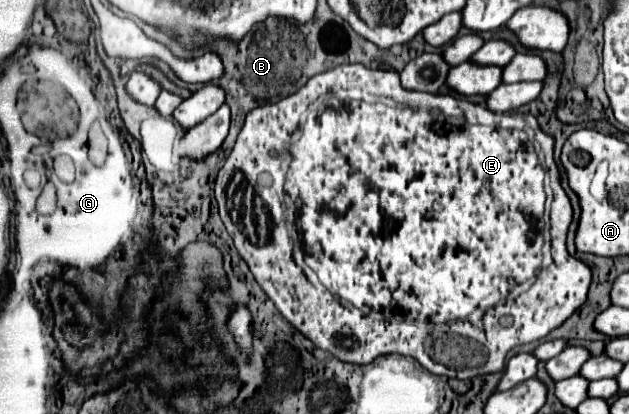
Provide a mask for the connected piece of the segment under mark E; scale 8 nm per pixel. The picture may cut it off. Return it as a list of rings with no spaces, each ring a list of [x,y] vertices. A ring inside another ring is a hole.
[[[340,64],[340,66],[336,66],[336,68],[332,68],[332,70],[328,70],[328,72],[322,72],[322,74],[316,74],[316,76],[314,76],[314,78],[310,78],[310,80],[308,80],[308,82],[306,82],[306,84],[304,84],[304,86],[302,86],[302,88],[298,88],[298,92],[294,92],[294,94],[290,94],[290,96],[286,96],[286,98],[282,98],[282,100],[278,100],[278,102],[266,102],[266,104],[262,104],[262,106],[256,106],[256,108],[252,108],[252,110],[250,110],[250,112],[248,112],[248,114],[246,114],[246,118],[244,118],[244,124],[242,124],[242,130],[240,130],[240,132],[238,132],[238,138],[236,138],[236,144],[234,144],[234,148],[232,148],[232,152],[230,152],[230,156],[228,156],[228,158],[226,158],[226,162],[224,162],[224,166],[222,166],[222,168],[220,168],[220,172],[218,172],[218,178],[216,178],[216,188],[214,188],[214,192],[216,192],[216,202],[218,202],[218,206],[220,206],[220,216],[222,216],[222,222],[224,222],[224,226],[226,226],[226,230],[228,230],[228,234],[230,234],[230,238],[232,238],[232,240],[234,240],[234,246],[236,246],[236,250],[238,250],[238,254],[240,254],[240,256],[242,256],[242,260],[244,260],[244,262],[246,262],[246,264],[248,264],[248,268],[250,268],[250,272],[252,272],[252,274],[254,274],[254,278],[256,278],[256,282],[258,282],[258,284],[260,284],[260,288],[262,288],[262,290],[264,290],[264,292],[266,292],[266,296],[268,296],[268,298],[270,298],[270,300],[272,300],[272,302],[274,302],[274,306],[276,306],[276,308],[278,308],[278,310],[280,310],[280,312],[282,312],[282,316],[284,316],[284,318],[286,318],[286,320],[288,320],[288,322],[290,322],[290,324],[292,324],[292,326],[294,326],[294,328],[296,328],[296,330],[298,330],[298,332],[302,332],[302,334],[304,334],[304,336],[306,336],[306,338],[308,338],[308,340],[310,340],[310,342],[314,342],[314,346],[320,346],[320,348],[322,348],[322,350],[326,350],[326,352],[330,352],[330,354],[334,354],[334,356],[336,356],[336,358],[340,358],[340,360],[344,360],[344,362],[350,362],[350,364],[370,364],[370,362],[372,362],[372,360],[374,360],[374,358],[378,358],[378,356],[382,356],[382,354],[390,354],[390,352],[398,352],[398,354],[404,354],[404,356],[412,356],[412,358],[416,358],[416,360],[418,360],[418,362],[420,362],[420,364],[422,364],[422,366],[424,366],[424,368],[426,368],[426,370],[428,370],[428,372],[432,372],[432,374],[438,374],[438,376],[448,376],[448,378],[456,378],[456,380],[470,380],[470,378],[476,378],[476,376],[484,376],[484,374],[492,374],[492,372],[502,372],[502,370],[504,370],[504,366],[506,366],[506,356],[508,356],[508,352],[510,352],[510,350],[512,350],[512,348],[514,348],[514,346],[520,346],[520,344],[528,344],[528,342],[534,342],[534,340],[540,340],[540,338],[544,338],[544,336],[548,336],[548,334],[550,334],[550,332],[552,332],[552,330],[556,330],[556,328],[558,328],[558,326],[562,326],[562,322],[564,322],[564,320],[566,320],[566,318],[570,318],[570,314],[574,314],[574,310],[578,310],[578,306],[582,306],[582,302],[586,302],[586,294],[588,294],[588,288],[590,288],[590,268],[588,268],[588,266],[586,266],[586,264],[584,264],[584,262],[582,262],[582,260],[578,260],[578,258],[572,258],[572,256],[570,256],[570,254],[568,254],[568,250],[566,250],[566,236],[568,236],[568,226],[570,226],[570,224],[572,224],[572,214],[574,214],[574,210],[572,210],[572,204],[570,204],[570,200],[568,200],[568,196],[566,196],[566,192],[564,192],[564,188],[562,188],[562,180],[560,180],[560,171],[559,171],[559,169],[558,169],[558,166],[557,166],[557,164],[556,164],[556,163],[555,163],[555,161],[554,161],[554,157],[553,157],[553,152],[554,152],[554,138],[550,138],[550,134],[544,134],[544,130],[540,130],[540,126],[539,126],[539,124],[538,124],[538,120],[537,120],[537,118],[536,118],[536,117],[535,117],[535,116],[533,116],[533,115],[527,115],[527,116],[526,116],[526,118],[527,118],[527,121],[528,121],[528,123],[529,123],[529,124],[534,124],[534,125],[533,125],[533,126],[534,126],[534,130],[536,130],[536,140],[538,140],[538,142],[540,142],[540,145],[541,145],[541,147],[542,147],[542,151],[543,151],[543,158],[544,158],[544,166],[546,166],[546,168],[547,168],[547,170],[548,170],[548,172],[549,172],[549,176],[550,176],[550,177],[549,177],[549,183],[550,183],[550,187],[551,187],[551,189],[552,189],[552,190],[554,190],[554,202],[552,202],[552,212],[550,212],[550,222],[552,222],[552,230],[550,230],[550,234],[552,234],[552,256],[554,256],[554,262],[552,262],[552,264],[551,264],[551,265],[550,265],[550,266],[548,266],[548,268],[543,268],[543,267],[542,267],[542,259],[543,259],[543,255],[542,255],[542,246],[543,246],[543,244],[544,244],[544,242],[550,242],[550,234],[549,234],[549,225],[548,225],[548,224],[547,224],[547,223],[545,223],[545,222],[543,222],[543,221],[542,221],[542,220],[540,220],[540,216],[542,216],[542,214],[544,214],[544,202],[546,202],[546,192],[544,192],[544,176],[546,176],[546,168],[544,168],[544,166],[542,166],[542,164],[540,164],[540,162],[538,162],[538,156],[536,156],[536,152],[528,152],[528,150],[526,150],[526,144],[524,144],[524,142],[522,142],[522,140],[520,140],[520,134],[518,134],[518,132],[516,132],[516,130],[508,130],[508,128],[500,128],[500,126],[504,126],[504,122],[506,122],[506,114],[500,114],[500,112],[492,112],[492,110],[488,110],[488,108],[486,108],[486,106],[482,106],[482,104],[472,104],[472,102],[464,102],[464,100],[454,100],[454,98],[452,98],[452,96],[442,96],[442,94],[426,94],[426,92],[412,92],[412,90],[404,90],[404,88],[402,88],[402,86],[400,86],[400,76],[398,76],[398,72],[396,72],[396,70],[368,70],[368,68],[366,68],[366,66],[364,66],[364,64]],[[440,110],[444,110],[444,112],[446,112],[446,114],[452,114],[452,116],[462,116],[462,114],[464,114],[464,116],[466,116],[466,120],[468,120],[468,122],[486,122],[486,126],[484,126],[484,124],[468,124],[468,122],[462,122],[462,118],[446,118],[446,114],[442,114],[442,112],[440,112]],[[302,114],[306,114],[306,120],[304,120],[304,124],[302,124],[302,134],[300,134],[300,142],[296,142],[296,140],[294,140],[294,142],[292,142],[292,146],[288,146],[288,148],[294,148],[294,150],[290,150],[290,160],[288,160],[288,168],[286,168],[286,174],[284,174],[284,194],[286,194],[286,198],[284,198],[284,202],[286,202],[286,206],[288,206],[288,208],[290,208],[290,210],[294,210],[294,226],[296,226],[296,232],[298,232],[298,236],[300,236],[300,242],[298,242],[298,244],[300,244],[300,250],[302,250],[302,252],[304,252],[304,256],[306,256],[306,258],[310,258],[310,260],[304,260],[304,264],[306,264],[306,266],[308,266],[308,268],[310,268],[310,270],[306,270],[306,268],[304,268],[304,266],[302,266],[302,264],[296,264],[296,260],[294,260],[294,244],[290,244],[290,242],[292,242],[292,240],[290,240],[290,234],[288,234],[288,230],[278,230],[278,234],[270,234],[270,228],[272,228],[272,226],[270,226],[270,218],[268,218],[268,208],[262,208],[262,202],[266,202],[266,198],[264,198],[264,196],[262,196],[262,190],[254,190],[254,188],[252,188],[252,176],[258,176],[258,172],[260,172],[260,168],[256,168],[256,170],[252,170],[252,156],[254,156],[254,158],[258,158],[258,160],[266,160],[266,158],[268,158],[268,154],[274,154],[274,156],[276,156],[276,154],[280,154],[280,152],[282,152],[282,150],[286,150],[286,140],[280,140],[280,134],[284,134],[284,138],[286,138],[286,136],[288,136],[288,134],[292,134],[292,132],[294,132],[294,130],[296,130],[296,128],[298,128],[298,122],[300,122],[300,118],[302,118]],[[474,310],[478,310],[478,314],[484,314],[484,320],[480,320],[480,324],[474,324],[474,322],[470,322],[470,320],[468,320],[468,318],[466,318],[466,314],[470,314],[470,316],[472,316],[472,312],[474,312]],[[502,316],[512,316],[512,318],[514,318],[514,322],[512,322],[512,326],[510,326],[510,328],[504,328],[504,326],[500,326],[500,322],[498,322],[498,320],[500,320],[500,318],[502,318]],[[472,324],[474,324],[474,326],[476,326],[476,328],[478,328],[478,326],[482,326],[482,328],[478,328],[478,332],[476,332],[476,338],[478,338],[478,342],[480,342],[480,344],[482,344],[482,346],[478,346],[478,344],[476,344],[476,342],[474,342],[474,338],[470,338],[470,332],[474,332],[474,328],[472,328],[472,330],[470,330],[470,326],[472,326]]]

